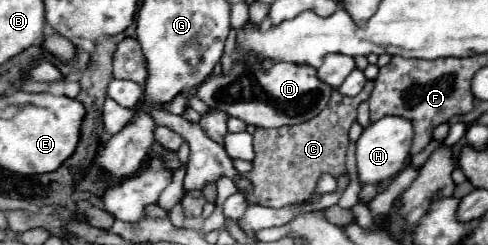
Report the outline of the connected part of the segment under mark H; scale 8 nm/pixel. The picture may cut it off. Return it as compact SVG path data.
M383 117L371 123L357 141L357 171L363 185L379 183L395 177L409 159L409 149L413 143L413 123L405 121L405 117Z

